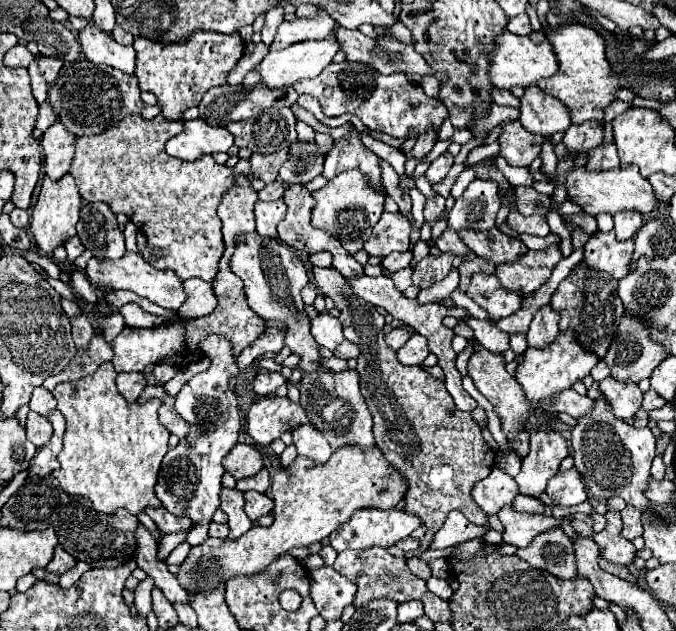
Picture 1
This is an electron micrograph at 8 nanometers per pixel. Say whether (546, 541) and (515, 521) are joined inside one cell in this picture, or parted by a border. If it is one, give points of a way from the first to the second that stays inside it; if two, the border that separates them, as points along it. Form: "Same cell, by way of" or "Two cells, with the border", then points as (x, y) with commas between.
Two cells, with the border (518, 549), (527, 548), (535, 539), (535, 536), (538, 536), (541, 532), (561, 527)

